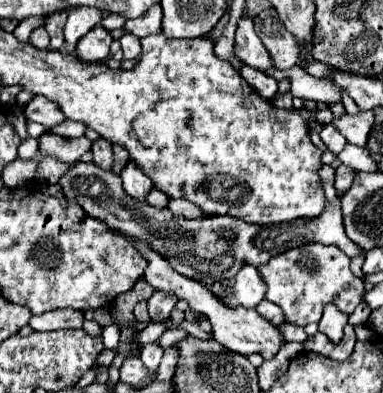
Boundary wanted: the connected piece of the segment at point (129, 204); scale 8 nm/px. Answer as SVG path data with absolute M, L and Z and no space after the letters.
M82 161L74 163L72 169L58 183L64 189L64 195L68 199L78 201L90 217L104 221L110 229L116 229L122 235L148 243L150 247L156 249L156 253L160 253L166 261L170 261L170 265L174 265L174 271L210 287L214 281L234 277L244 265L260 267L270 257L284 253L286 249L294 249L298 245L308 245L308 243L332 245L334 243L350 257L364 253L344 233L342 213L340 213L340 195L334 189L334 173L336 171L332 165L324 165L320 169L320 177L324 181L322 187L326 191L326 209L322 217L316 217L314 221L306 221L306 219L290 221L286 225L250 225L230 215L214 215L214 217L202 217L202 219L176 217L166 207L156 209L148 205L146 201L132 199L130 195L126 195L120 175L112 171L102 171L94 163L82 163Z

